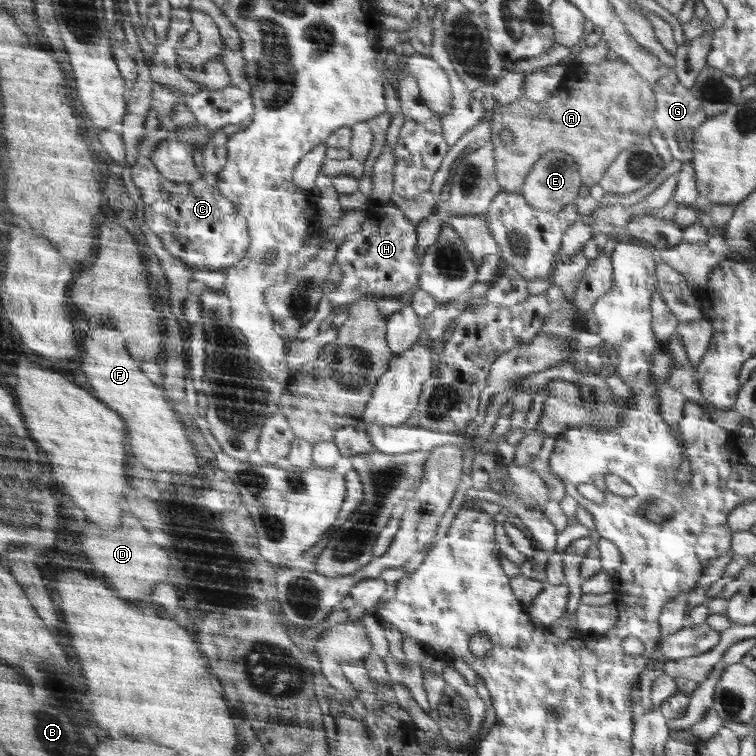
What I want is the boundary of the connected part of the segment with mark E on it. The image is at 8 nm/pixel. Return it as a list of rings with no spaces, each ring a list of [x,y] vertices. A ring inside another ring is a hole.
[[[553,150],[546,152],[534,163],[520,193],[534,208],[561,214],[565,206],[572,204],[579,197],[580,186],[582,179],[577,171],[577,162],[574,162],[572,156],[564,154],[564,151]]]

